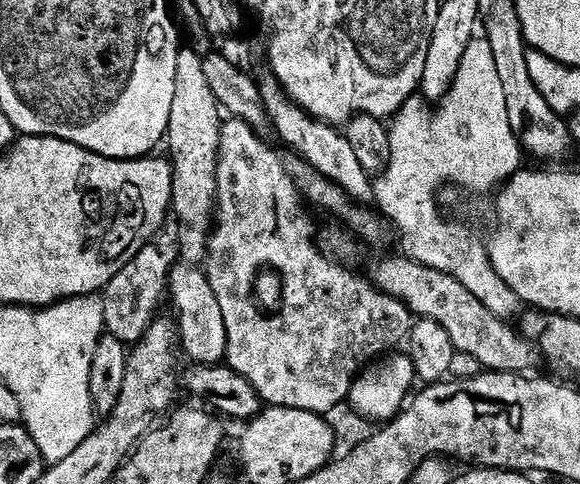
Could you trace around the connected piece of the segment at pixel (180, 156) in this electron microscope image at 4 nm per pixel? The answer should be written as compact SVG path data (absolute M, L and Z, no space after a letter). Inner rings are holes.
M188 49L177 52L175 93L167 132L168 158L173 167L172 214L181 222L181 255L186 264L197 265L207 254L207 228L217 201L217 149L223 120L217 116L216 97L203 77L201 59ZM206 226L206 227L205 227Z

